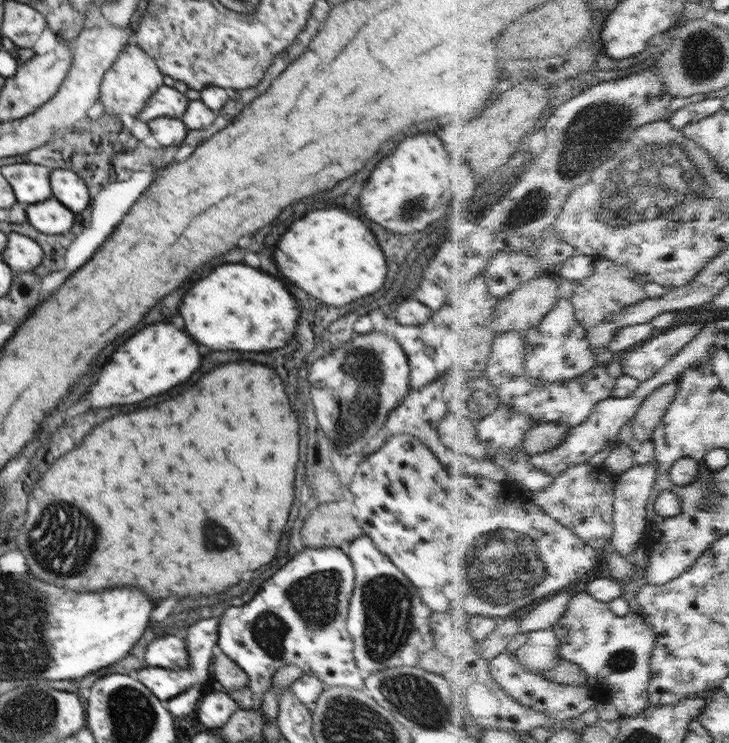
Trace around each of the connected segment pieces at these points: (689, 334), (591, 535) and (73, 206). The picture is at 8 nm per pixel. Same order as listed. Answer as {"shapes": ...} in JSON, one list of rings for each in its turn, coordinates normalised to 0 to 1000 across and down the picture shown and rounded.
{"shapes":[[[[933,437],[856,474],[850,480],[857,490],[859,503],[879,514],[897,509],[901,501],[914,495],[923,480],[933,476],[966,444],[967,437]]],[[[807,620],[783,627],[749,659],[733,661],[731,673],[826,743],[844,721],[844,670],[849,646],[850,641],[840,638],[831,624],[815,627]]],[[[77,226],[69,234],[71,258],[80,269],[99,285],[112,285],[126,273],[126,261],[121,261],[118,248],[107,234],[93,227]]]]}

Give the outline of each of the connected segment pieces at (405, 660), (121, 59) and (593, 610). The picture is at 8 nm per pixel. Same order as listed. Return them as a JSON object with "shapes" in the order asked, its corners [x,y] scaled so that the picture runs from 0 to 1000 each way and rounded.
{"shapes":[[[[491,724],[477,738],[477,748],[488,770],[488,791],[477,816],[476,845],[481,856],[486,886],[498,908],[517,902],[543,898],[571,898],[593,888],[597,871],[595,843],[602,838],[597,828],[582,816],[576,799],[562,781],[524,746],[516,740],[508,724]]],[[[178,57],[167,66],[158,86],[143,98],[137,116],[137,140],[143,143],[145,153],[159,156],[159,162],[165,162],[167,155],[188,157],[200,143],[200,136],[225,114],[222,105],[214,82],[184,57]]],[[[804,794],[786,805],[779,825],[768,833],[759,848],[771,864],[770,880],[772,886],[798,896],[808,907],[808,921],[805,923],[809,923],[813,930],[826,930],[826,934],[831,934],[833,942],[841,943],[841,948],[857,968],[874,965],[892,952],[893,918],[898,913],[896,883],[898,883],[897,875],[904,855],[900,853],[894,841],[882,828],[867,824],[861,829],[849,829],[840,822],[837,812],[818,806]]]]}

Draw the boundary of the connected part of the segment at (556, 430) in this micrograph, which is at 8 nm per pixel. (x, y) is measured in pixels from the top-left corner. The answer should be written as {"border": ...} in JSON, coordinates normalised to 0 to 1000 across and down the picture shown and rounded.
{"border":[[[742,567],[720,585],[720,606],[728,614],[760,606],[776,592],[782,581],[785,576],[778,571]]]}

